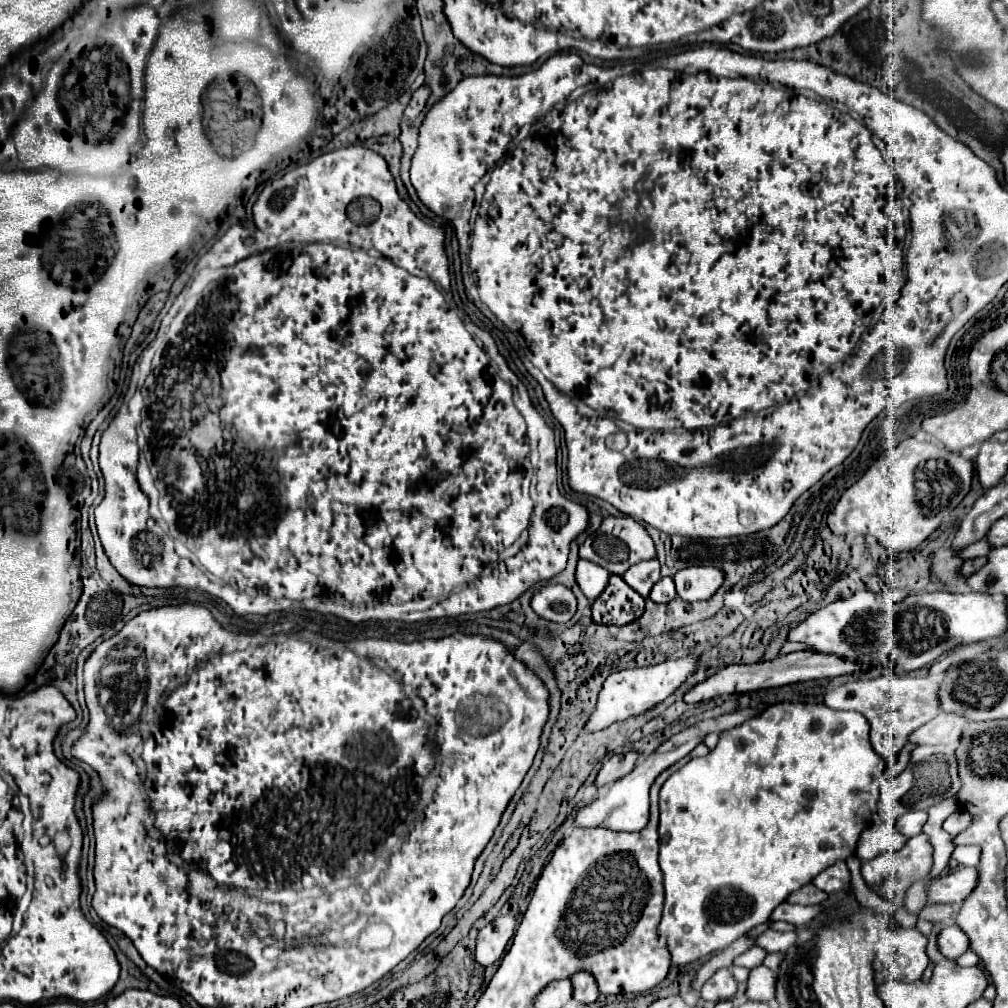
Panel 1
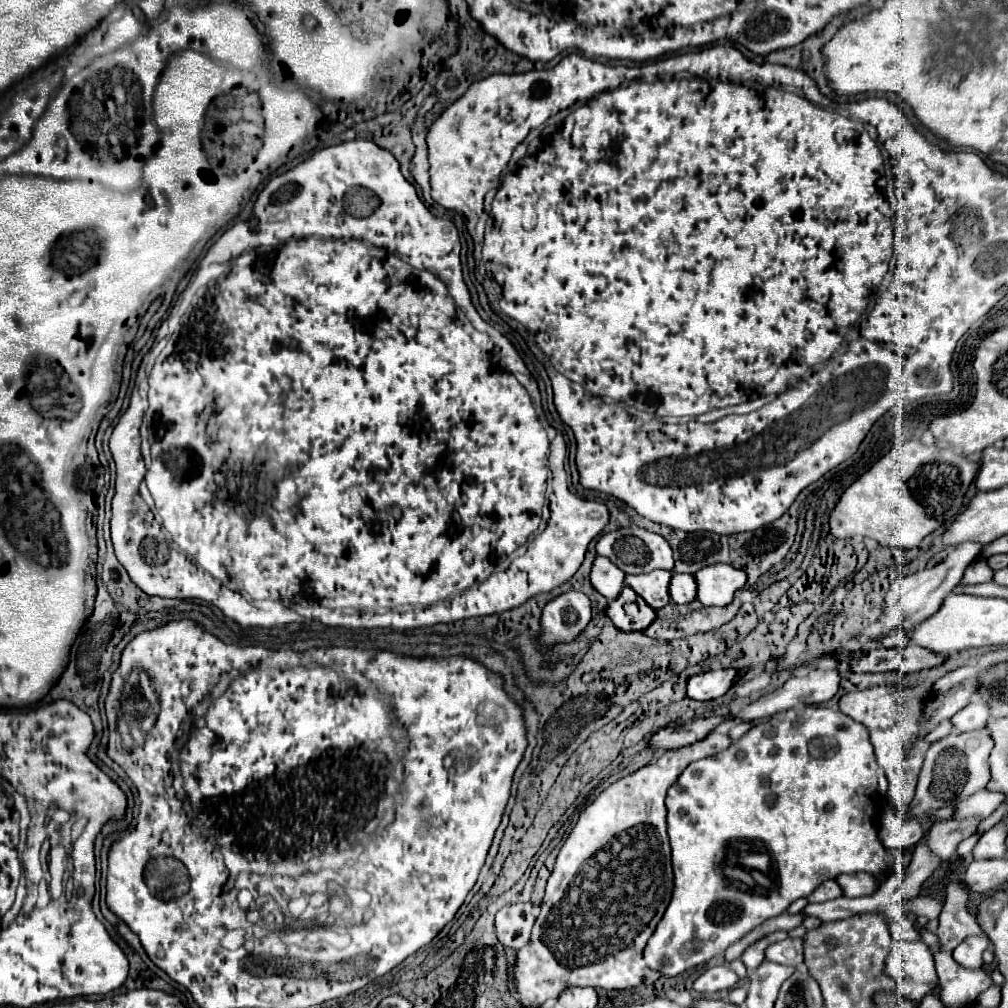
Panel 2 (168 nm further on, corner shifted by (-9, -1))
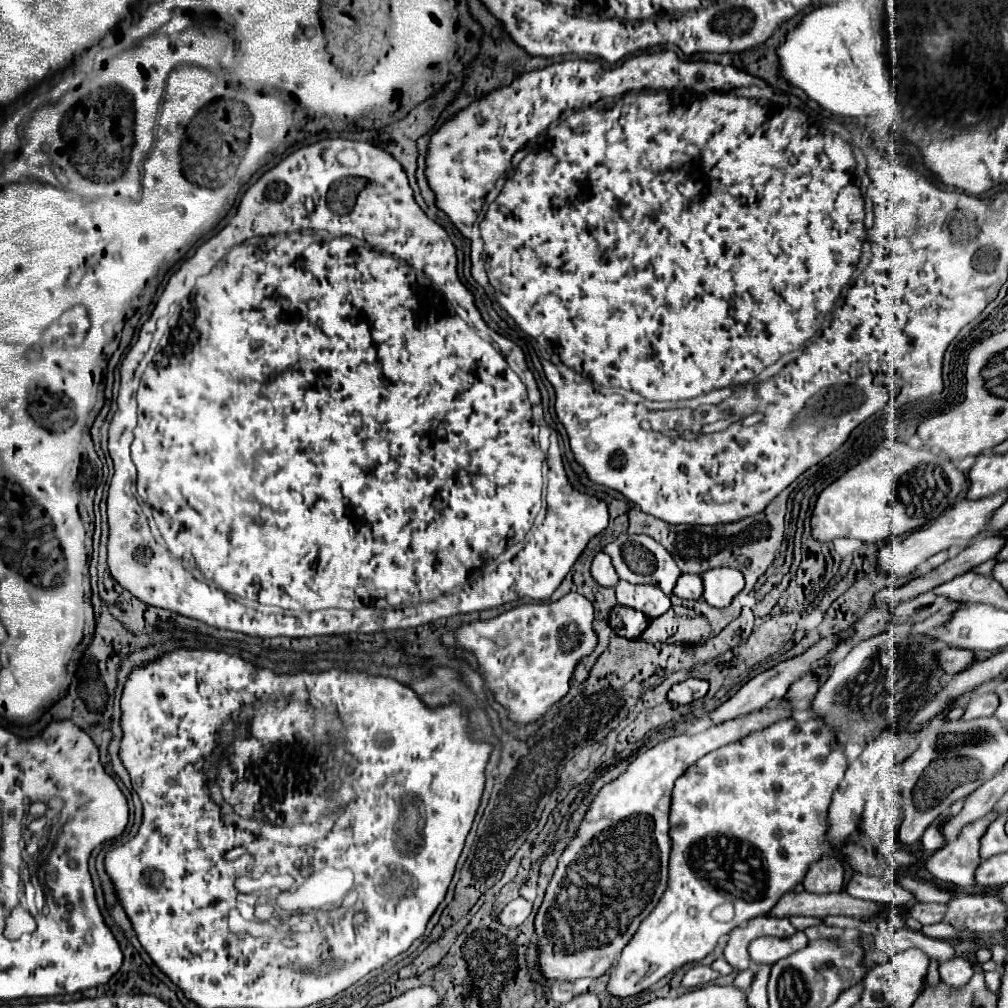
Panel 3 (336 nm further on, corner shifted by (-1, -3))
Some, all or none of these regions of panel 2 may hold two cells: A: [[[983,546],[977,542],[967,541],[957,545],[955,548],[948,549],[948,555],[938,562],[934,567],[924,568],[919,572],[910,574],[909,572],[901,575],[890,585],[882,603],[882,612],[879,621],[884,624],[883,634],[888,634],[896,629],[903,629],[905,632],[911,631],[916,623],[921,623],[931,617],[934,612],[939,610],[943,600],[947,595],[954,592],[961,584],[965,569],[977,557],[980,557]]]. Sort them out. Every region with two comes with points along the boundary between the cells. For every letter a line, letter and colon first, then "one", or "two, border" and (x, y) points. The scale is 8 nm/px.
A: one

